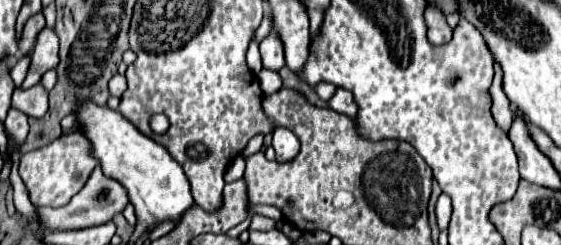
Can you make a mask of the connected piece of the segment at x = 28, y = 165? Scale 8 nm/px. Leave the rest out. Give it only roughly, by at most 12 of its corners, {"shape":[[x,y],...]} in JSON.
{"shape":[[83,133],[23,153],[35,207],[63,207],[99,161]]}

